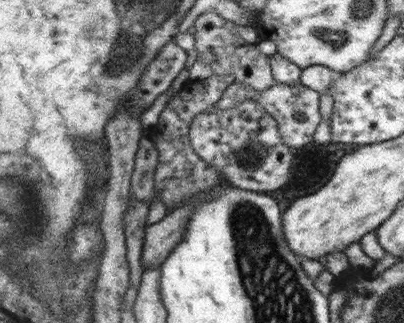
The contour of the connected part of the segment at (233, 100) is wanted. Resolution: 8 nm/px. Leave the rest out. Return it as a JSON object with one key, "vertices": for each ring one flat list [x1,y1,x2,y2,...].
{"vertices":[[300,82,292,85,275,84,262,92,248,89,246,85,232,84,226,88,220,101,217,102,218,108,235,109,240,107,241,102,257,102,279,125,281,139,284,144,292,148,300,148,306,145,312,145,314,132,320,124,320,93,316,90,303,86]]}

